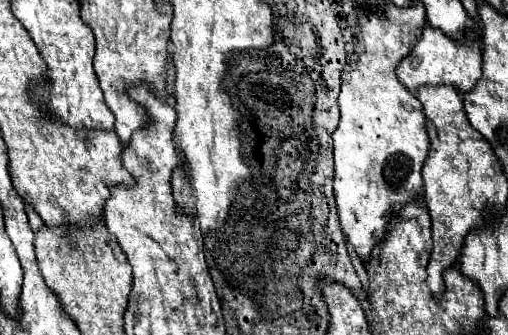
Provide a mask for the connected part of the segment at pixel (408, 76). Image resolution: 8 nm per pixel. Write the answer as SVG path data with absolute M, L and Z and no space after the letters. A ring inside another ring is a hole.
M425 25L423 37L415 45L409 57L405 57L397 67L397 79L409 91L417 91L425 85L451 85L459 93L469 93L481 79L481 51L473 33L467 33L463 41L453 41L439 29Z

